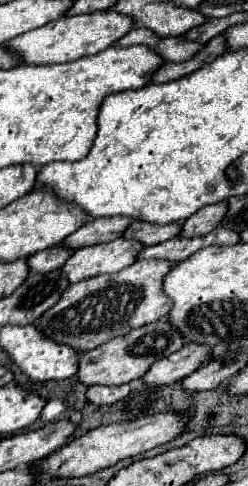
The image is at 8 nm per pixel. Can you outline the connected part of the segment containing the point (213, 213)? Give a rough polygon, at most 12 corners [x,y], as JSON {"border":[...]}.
{"border":[[226,203],[202,207],[182,225],[180,237],[204,237],[216,229]]}

